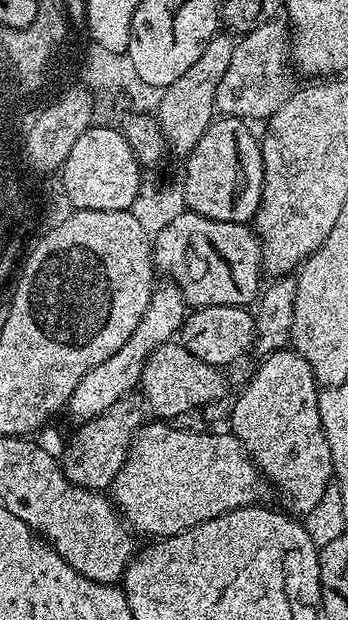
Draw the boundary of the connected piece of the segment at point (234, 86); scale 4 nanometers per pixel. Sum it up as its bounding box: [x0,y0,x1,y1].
[215,20,296,120]

